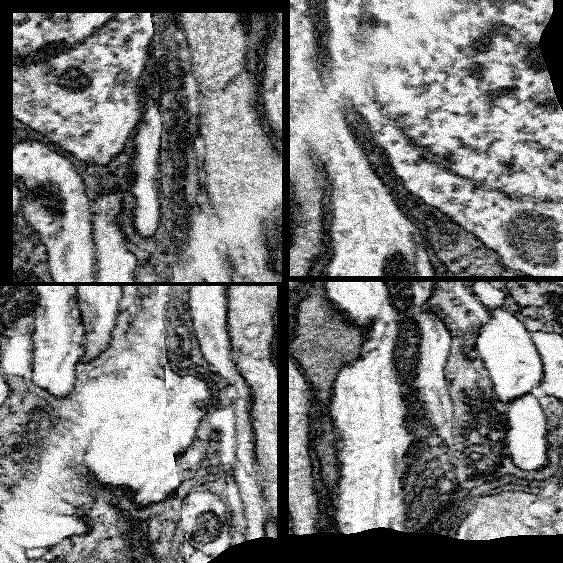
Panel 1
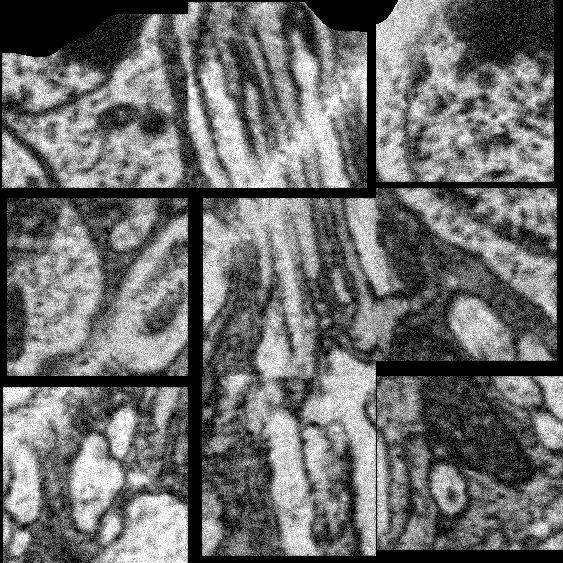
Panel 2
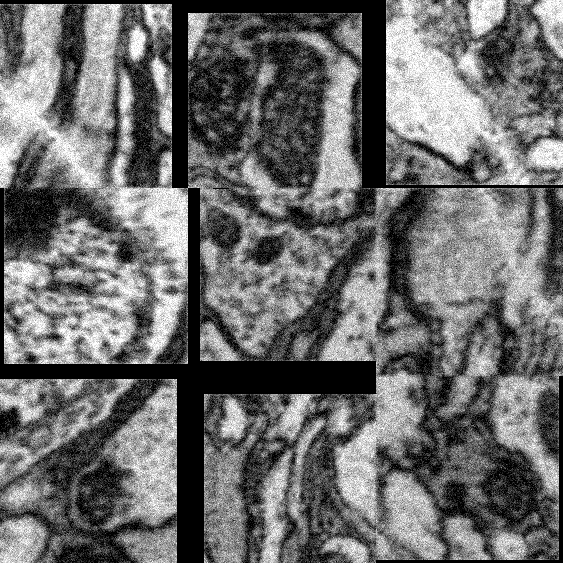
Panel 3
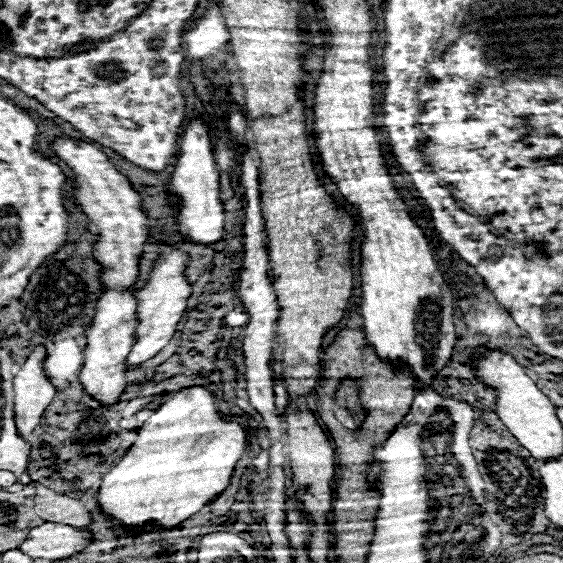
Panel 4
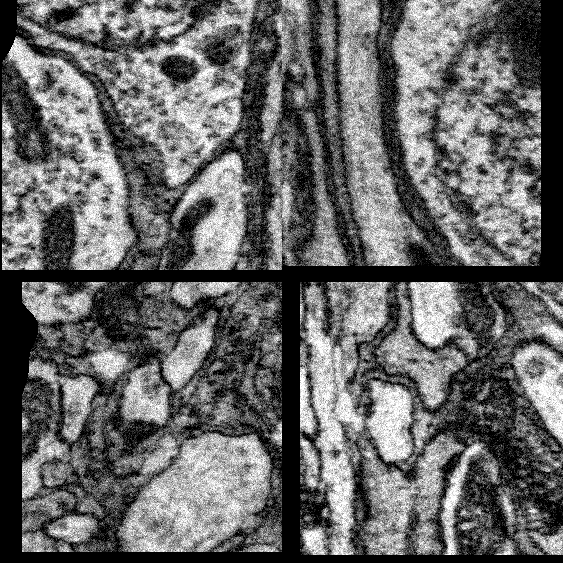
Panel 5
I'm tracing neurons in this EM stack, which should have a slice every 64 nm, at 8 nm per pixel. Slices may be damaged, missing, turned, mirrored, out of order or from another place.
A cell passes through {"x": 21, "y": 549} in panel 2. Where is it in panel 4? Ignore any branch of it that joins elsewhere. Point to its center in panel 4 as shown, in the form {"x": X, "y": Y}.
{"x": 4, "y": 479}

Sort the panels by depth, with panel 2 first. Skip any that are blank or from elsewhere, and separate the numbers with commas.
2, 5, 3, 4, 1

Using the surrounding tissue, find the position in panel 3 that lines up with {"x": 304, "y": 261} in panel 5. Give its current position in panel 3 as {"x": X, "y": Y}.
{"x": 470, "y": 238}

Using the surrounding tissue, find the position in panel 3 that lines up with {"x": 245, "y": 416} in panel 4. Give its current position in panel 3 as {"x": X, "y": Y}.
{"x": 327, "y": 430}

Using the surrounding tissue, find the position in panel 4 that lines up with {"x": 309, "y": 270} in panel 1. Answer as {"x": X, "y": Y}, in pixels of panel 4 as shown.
{"x": 347, "y": 321}

